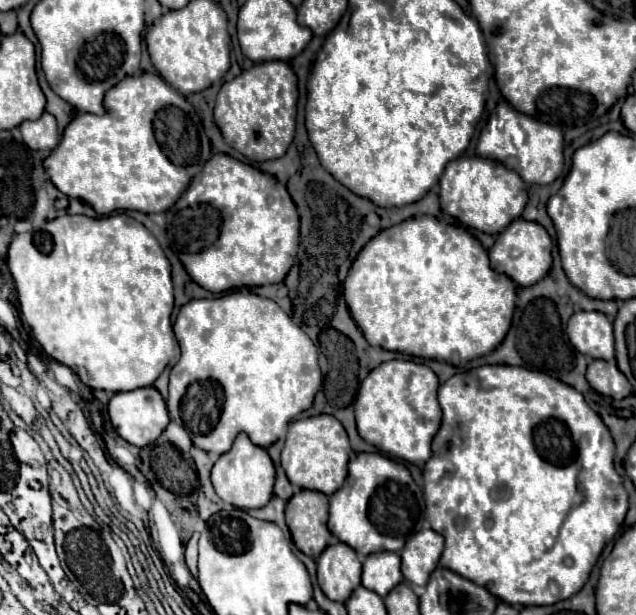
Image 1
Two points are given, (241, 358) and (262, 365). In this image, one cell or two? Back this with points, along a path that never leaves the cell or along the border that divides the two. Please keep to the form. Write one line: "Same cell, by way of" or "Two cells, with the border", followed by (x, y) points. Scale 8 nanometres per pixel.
Same cell, by way of (244, 364)

